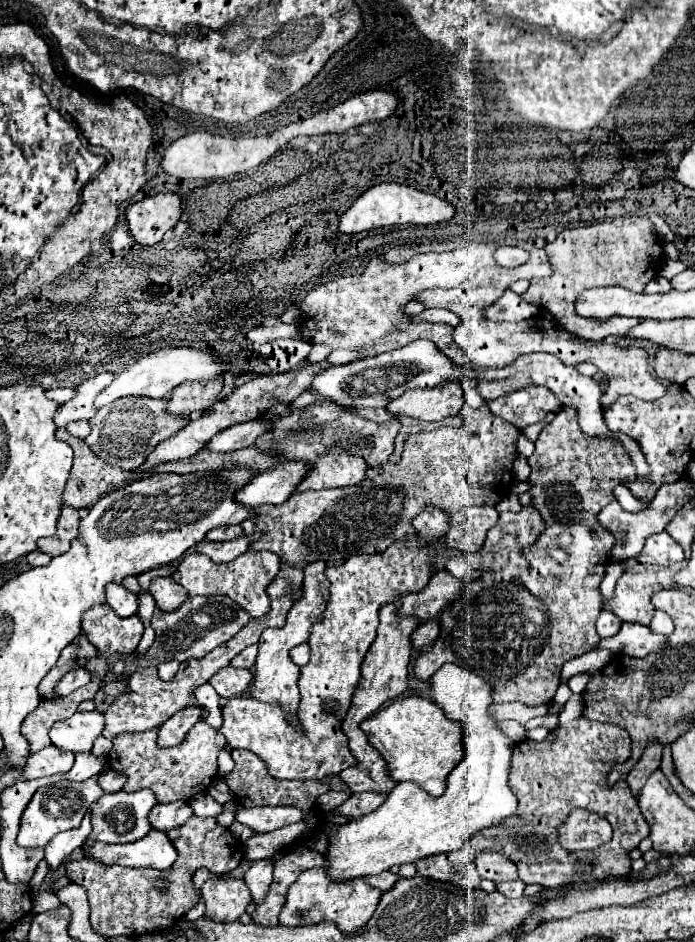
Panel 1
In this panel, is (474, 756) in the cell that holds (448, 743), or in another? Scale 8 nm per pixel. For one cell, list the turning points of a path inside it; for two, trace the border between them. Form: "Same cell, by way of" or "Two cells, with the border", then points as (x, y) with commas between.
Two cells, with the border (447, 787), (447, 779), (450, 772), (464, 758), (464, 732), (462, 725), (454, 719), (449, 719), (438, 705)

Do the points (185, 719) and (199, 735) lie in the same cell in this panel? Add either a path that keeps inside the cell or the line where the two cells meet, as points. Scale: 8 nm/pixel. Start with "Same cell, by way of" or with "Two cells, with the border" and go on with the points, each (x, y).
Two cells, with the border (159, 728), (158, 746), (171, 748), (181, 744), (184, 738), (186, 738), (186, 734), (198, 722), (203, 721)

